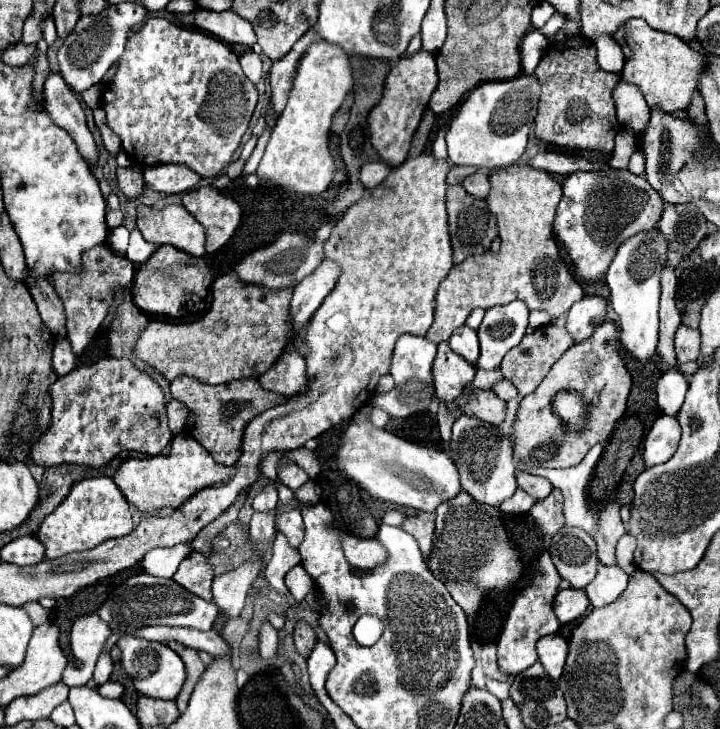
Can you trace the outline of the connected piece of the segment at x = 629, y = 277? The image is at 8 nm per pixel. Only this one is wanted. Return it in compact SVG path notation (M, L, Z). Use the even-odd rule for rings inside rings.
M655 227L649 231L635 233L617 247L617 253L607 271L609 303L617 313L621 327L621 345L639 361L657 363L657 331L659 331L659 293L661 293L661 271L667 265L667 237Z

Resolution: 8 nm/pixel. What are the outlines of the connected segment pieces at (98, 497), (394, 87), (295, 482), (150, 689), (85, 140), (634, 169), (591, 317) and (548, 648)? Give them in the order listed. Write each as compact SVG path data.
M93 477L83 479L71 487L69 495L61 501L61 505L43 519L37 531L37 539L45 547L45 557L57 559L73 551L97 547L99 543L113 537L125 537L131 531L133 531L131 509L119 487L109 477Z
M417 51L409 59L393 61L391 71L385 81L385 91L367 117L369 133L371 133L371 145L379 151L383 161L389 161L387 165L397 167L407 159L407 151L411 145L411 137L421 121L423 109L429 103L431 93L437 87L437 67L435 67L435 55L427 51Z
M283 465L283 467L279 469L279 481L281 481L283 485L287 485L291 491L295 491L295 489L299 489L305 481L309 481L309 475L307 475L301 467L297 467L297 465Z
M121 637L119 649L123 653L123 667L133 679L133 685L139 693L153 697L153 699L175 699L183 681L185 681L185 665L177 657L173 649L169 649L165 643L151 643L139 637Z
M51 73L47 77L43 95L45 109L49 111L51 119L73 137L81 157L93 167L99 161L99 151L91 131L85 125L85 113L77 95L67 87L63 77L57 73Z
M637 149L629 161L629 167L627 167L631 173L637 173L637 175L643 175L643 169L645 169L645 157L641 153L641 149Z
M585 295L567 313L565 329L579 343L593 335L593 331L607 319L607 299L599 295Z
M559 633L545 635L537 641L537 653L539 653L539 661L545 667L545 671L557 681L565 667L567 653L569 653L567 639Z

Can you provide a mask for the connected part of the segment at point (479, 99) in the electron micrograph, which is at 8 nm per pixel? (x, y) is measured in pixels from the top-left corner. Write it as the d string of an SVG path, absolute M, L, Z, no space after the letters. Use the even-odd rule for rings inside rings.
M517 75L507 81L487 81L477 85L459 105L449 129L449 163L473 165L477 169L507 167L521 159L527 147L527 135L537 115L541 83L535 75Z

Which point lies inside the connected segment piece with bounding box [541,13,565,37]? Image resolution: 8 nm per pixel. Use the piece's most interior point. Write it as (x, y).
(557, 20)

